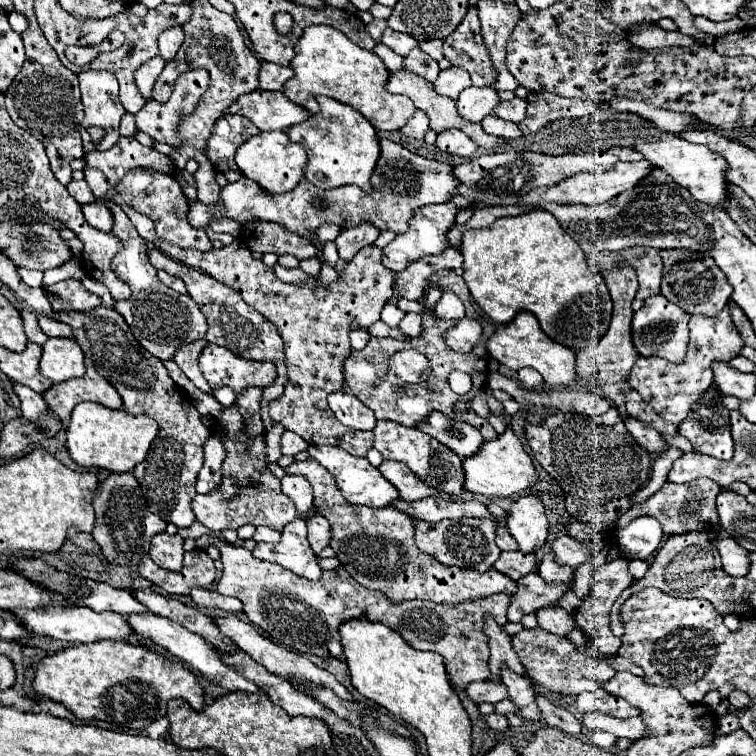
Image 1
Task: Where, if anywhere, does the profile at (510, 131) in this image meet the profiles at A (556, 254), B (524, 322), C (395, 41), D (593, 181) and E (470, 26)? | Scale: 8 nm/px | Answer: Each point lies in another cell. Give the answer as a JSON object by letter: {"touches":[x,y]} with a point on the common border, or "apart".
{"A":"apart","B":"apart","C":"apart","D":"apart","E":"apart"}

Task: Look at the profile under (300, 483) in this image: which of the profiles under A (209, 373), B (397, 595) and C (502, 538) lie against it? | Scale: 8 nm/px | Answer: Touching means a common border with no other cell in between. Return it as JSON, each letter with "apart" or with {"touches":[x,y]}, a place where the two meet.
{"A":"apart","B":{"touches":[309,483]},"C":"apart"}

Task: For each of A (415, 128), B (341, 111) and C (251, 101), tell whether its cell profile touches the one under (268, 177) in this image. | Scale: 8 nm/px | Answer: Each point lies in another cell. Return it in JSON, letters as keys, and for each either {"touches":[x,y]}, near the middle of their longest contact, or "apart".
{"A":"apart","B":{"touches":[303,147]},"C":{"touches":[273,130]}}

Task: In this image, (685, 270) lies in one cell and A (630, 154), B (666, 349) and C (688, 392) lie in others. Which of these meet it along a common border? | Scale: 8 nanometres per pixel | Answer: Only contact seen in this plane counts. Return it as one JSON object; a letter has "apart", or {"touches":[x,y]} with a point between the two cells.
{"A":"apart","B":{"touches":[675,304]},"C":{"touches":[711,316]}}

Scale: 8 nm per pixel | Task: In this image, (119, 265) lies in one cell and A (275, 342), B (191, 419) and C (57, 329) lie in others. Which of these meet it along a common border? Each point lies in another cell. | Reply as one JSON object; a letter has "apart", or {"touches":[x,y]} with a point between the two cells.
{"A":{"touches":[201,313]},"B":{"touches":[135,337]},"C":"apart"}

